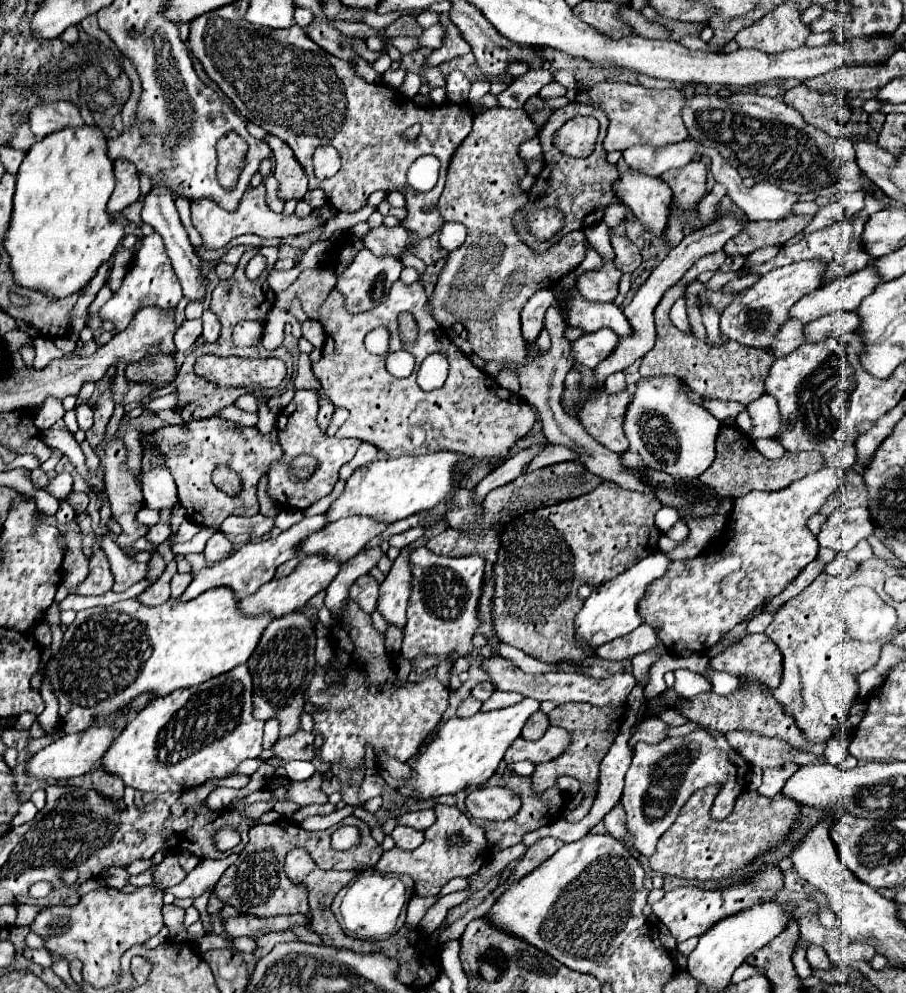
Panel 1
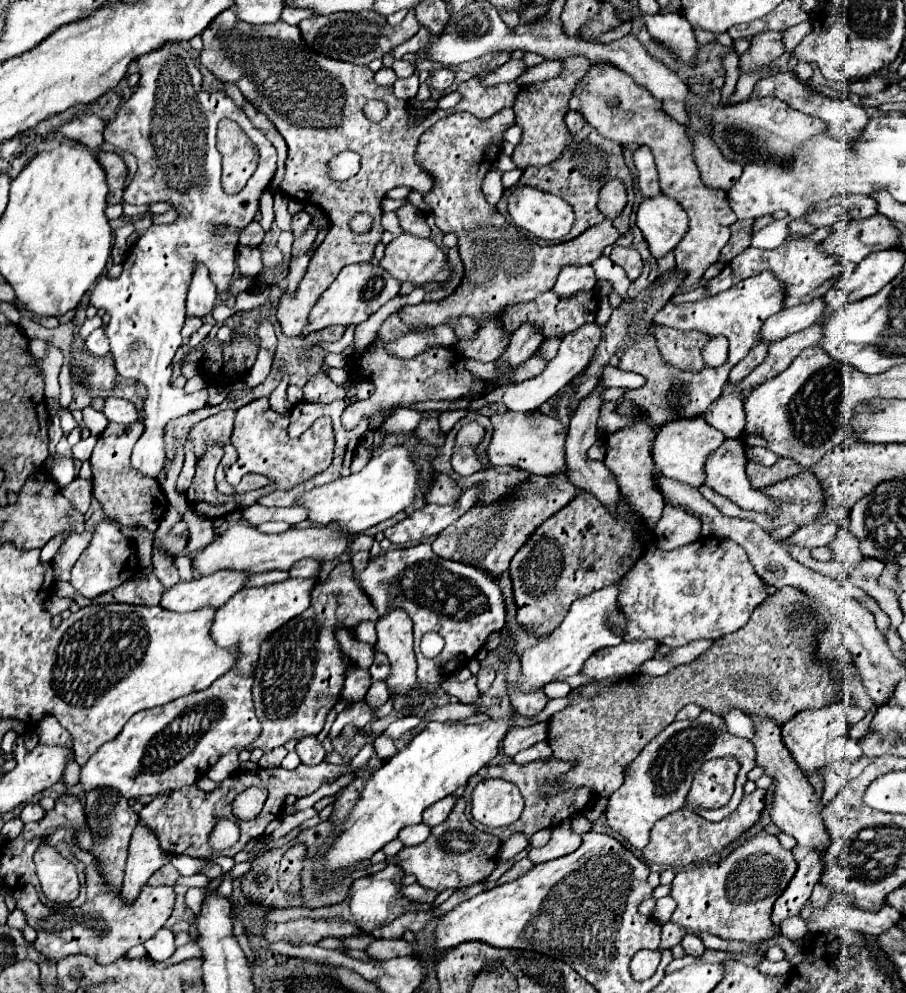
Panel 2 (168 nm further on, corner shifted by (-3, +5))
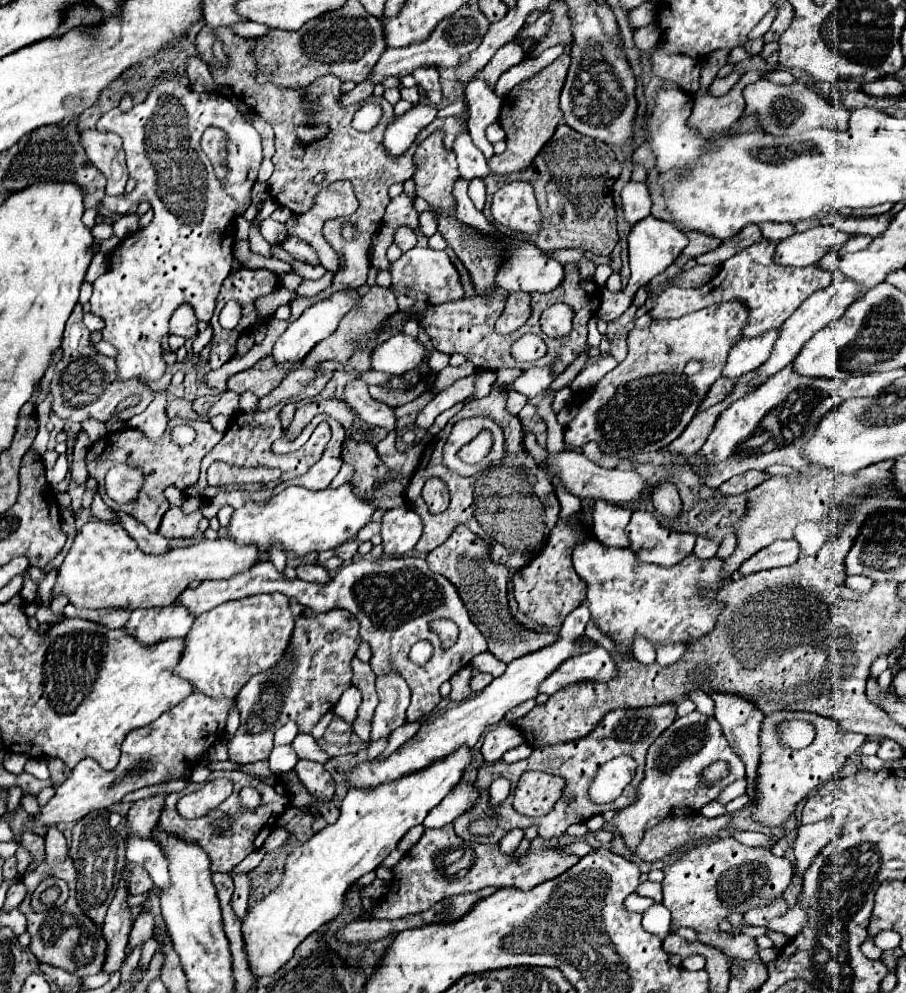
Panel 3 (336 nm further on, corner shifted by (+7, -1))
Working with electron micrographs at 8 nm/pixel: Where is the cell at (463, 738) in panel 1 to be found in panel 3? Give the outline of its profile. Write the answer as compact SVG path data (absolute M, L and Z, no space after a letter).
M460 746L454 754L430 762L426 770L406 774L406 778L398 778L398 782L386 782L374 786L374 790L348 790L340 806L340 818L294 848L286 858L282 884L248 910L242 922L242 936L254 974L274 974L274 970L292 958L294 948L306 936L336 918L342 910L344 892L360 876L378 868L410 828L424 822L426 814L462 780L472 760L474 748Z

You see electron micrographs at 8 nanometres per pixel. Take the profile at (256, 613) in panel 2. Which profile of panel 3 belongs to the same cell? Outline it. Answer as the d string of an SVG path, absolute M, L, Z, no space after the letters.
M278 592L272 594L256 594L242 600L224 602L206 614L200 614L186 634L186 648L182 660L176 668L176 674L190 680L198 692L208 694L210 698L236 698L240 688L258 672L276 664L290 640L294 628L294 618L290 614L290 600Z

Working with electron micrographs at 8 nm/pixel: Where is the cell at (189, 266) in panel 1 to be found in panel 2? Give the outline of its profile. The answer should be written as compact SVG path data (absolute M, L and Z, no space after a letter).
M200 264L194 272L194 278L192 278L192 284L190 284L190 290L188 290L186 316L204 318L206 314L212 312L214 300L216 300L216 288L210 282L208 270L204 270L204 266Z

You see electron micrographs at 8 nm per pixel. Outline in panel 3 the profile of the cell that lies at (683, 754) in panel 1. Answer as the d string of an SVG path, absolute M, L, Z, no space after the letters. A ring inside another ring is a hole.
M694 710L692 714L688 714L688 716L684 716L684 718L676 718L676 720L670 724L670 728L666 728L666 730L652 742L652 746L650 746L650 750L648 750L648 754L646 754L644 780L642 780L642 786L638 786L638 798L636 798L630 806L626 806L626 808L622 808L622 810L618 810L618 812L614 814L612 826L614 826L616 832L622 836L624 846L626 846L630 852L634 852L634 850L638 848L638 844L640 844L644 832L646 832L646 824L648 824L650 818L668 818L668 816L688 816L688 814L696 814L696 812L700 812L702 806L706 806L708 802L716 800L716 798L720 796L720 792L722 792L728 784L732 784L734 780L740 780L740 778L744 778L744 776L746 776L746 774L744 774L744 762L732 752L728 740L726 740L724 734L716 728L714 718L706 718L704 714L700 714L698 710ZM716 760L728 762L730 774L728 774L722 782L716 782L712 788L702 788L702 786L700 786L700 772L702 772L706 766L710 766L712 762L716 762Z

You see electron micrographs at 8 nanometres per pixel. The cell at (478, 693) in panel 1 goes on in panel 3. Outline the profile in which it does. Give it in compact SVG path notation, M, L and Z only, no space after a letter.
M478 672L478 674L474 674L472 680L470 680L470 688L472 688L474 692L478 692L478 690L484 690L486 684L490 684L490 682L492 682L492 676L490 676L490 674Z

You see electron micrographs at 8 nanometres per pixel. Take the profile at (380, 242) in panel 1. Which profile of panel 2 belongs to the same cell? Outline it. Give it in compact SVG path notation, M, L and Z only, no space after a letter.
M400 234L386 246L386 254L380 262L380 266L390 272L392 278L400 282L414 282L416 286L422 284L446 284L452 276L452 264L448 262L448 256L430 240L430 238L418 238L412 234Z

